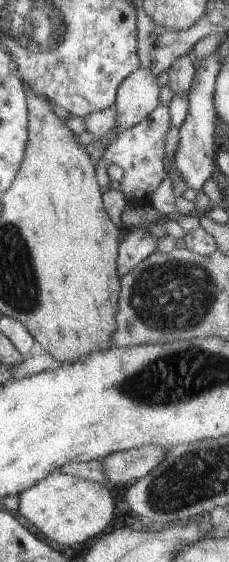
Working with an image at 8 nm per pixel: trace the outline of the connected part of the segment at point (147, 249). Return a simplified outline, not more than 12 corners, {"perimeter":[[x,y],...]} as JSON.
{"perimeter":[[143,227],[120,238],[119,277],[157,250],[160,240]]}

